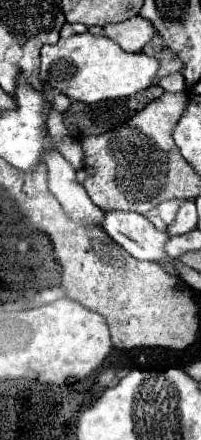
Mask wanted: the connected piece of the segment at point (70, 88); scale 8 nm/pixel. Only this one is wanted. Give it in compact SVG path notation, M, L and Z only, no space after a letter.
M73 35L59 39L55 45L41 49L39 79L53 89L63 91L73 101L97 103L105 99L129 97L153 85L159 71L159 61L145 53L125 53L115 41L103 35Z

